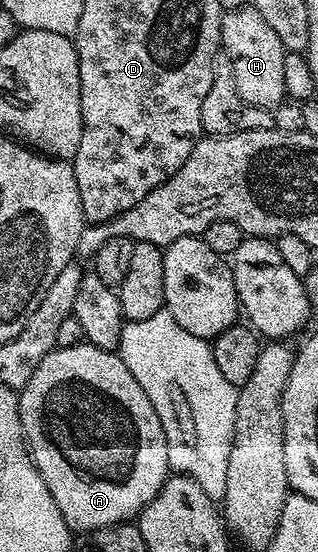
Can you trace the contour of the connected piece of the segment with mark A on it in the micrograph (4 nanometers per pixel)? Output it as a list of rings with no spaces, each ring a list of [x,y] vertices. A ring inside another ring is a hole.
[[[84,340],[69,348],[56,348],[41,360],[37,372],[33,372],[29,384],[18,391],[19,419],[23,429],[23,441],[27,443],[27,452],[30,454],[37,472],[41,472],[41,480],[45,480],[45,488],[49,488],[49,496],[57,500],[57,508],[61,508],[61,516],[65,516],[65,524],[72,532],[90,532],[100,530],[106,526],[117,526],[120,522],[131,522],[138,519],[139,514],[161,492],[161,488],[167,483],[169,477],[169,452],[165,440],[165,428],[161,428],[161,420],[149,404],[149,396],[145,396],[145,388],[133,380],[133,372],[125,368],[125,364],[119,359],[118,353],[113,350],[102,350]]]

